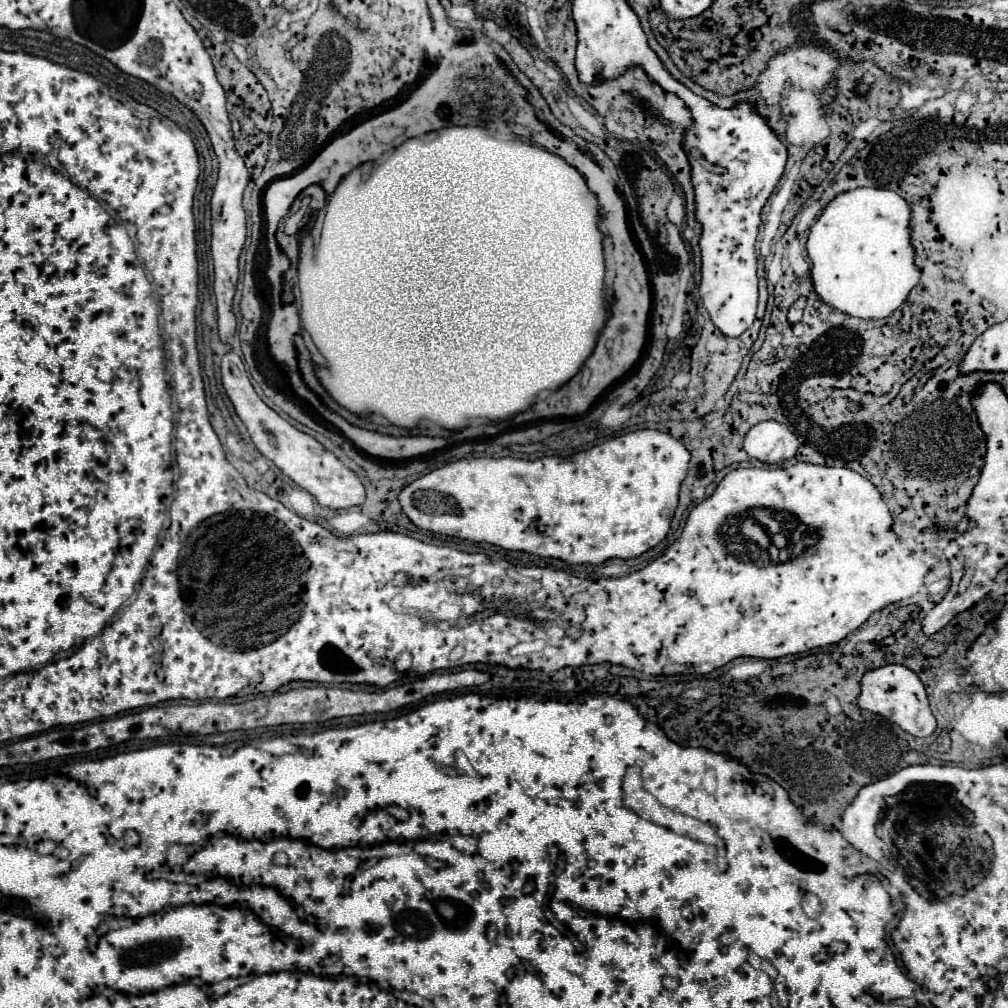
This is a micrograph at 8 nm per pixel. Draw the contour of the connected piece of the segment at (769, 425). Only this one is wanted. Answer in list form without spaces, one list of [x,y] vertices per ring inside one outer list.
[[[776,420],[752,426],[744,438],[744,450],[750,458],[766,464],[782,464],[798,450],[798,438]]]

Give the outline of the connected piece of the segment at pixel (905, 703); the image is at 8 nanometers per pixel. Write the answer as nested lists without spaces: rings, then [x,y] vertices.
[[[888,664],[876,670],[870,670],[864,674],[864,680],[860,682],[860,708],[880,714],[888,718],[890,722],[898,724],[902,730],[910,732],[912,736],[930,736],[936,730],[936,718],[928,706],[928,696],[924,690],[924,684],[920,678],[906,666],[900,664]]]

